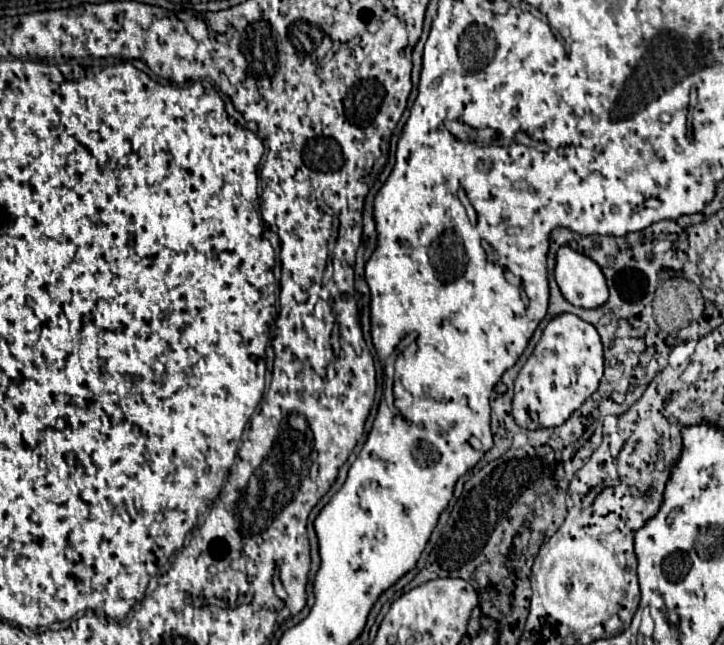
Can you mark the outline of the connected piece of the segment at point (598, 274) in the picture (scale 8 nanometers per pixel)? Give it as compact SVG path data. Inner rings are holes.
M560 246L554 276L560 292L574 306L596 308L608 300L608 286L600 266L586 254L570 250L570 246Z

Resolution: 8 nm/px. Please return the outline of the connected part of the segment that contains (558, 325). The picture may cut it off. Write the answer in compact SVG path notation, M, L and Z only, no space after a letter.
M560 314L558 318L552 318L514 382L512 416L516 424L526 430L538 430L566 422L568 416L578 410L592 392L596 392L604 372L602 364L600 334L590 322L580 320L576 314Z

